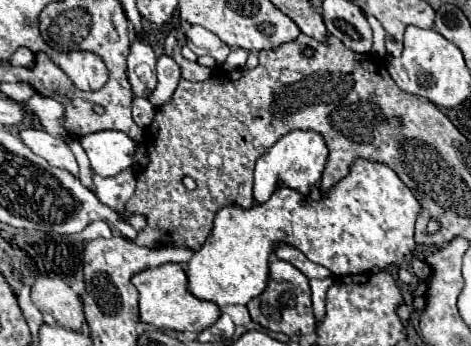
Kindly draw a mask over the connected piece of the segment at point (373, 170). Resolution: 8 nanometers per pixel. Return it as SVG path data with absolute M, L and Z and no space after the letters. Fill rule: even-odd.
M355 159L349 173L325 191L325 195L303 195L291 187L279 185L267 203L253 203L249 209L243 209L237 203L221 207L215 215L211 235L189 261L189 291L195 297L217 303L219 307L247 305L253 297L259 297L265 291L269 279L269 257L281 243L297 247L309 261L327 267L335 277L401 265L417 247L415 221L419 213L421 203L391 167L369 159Z

